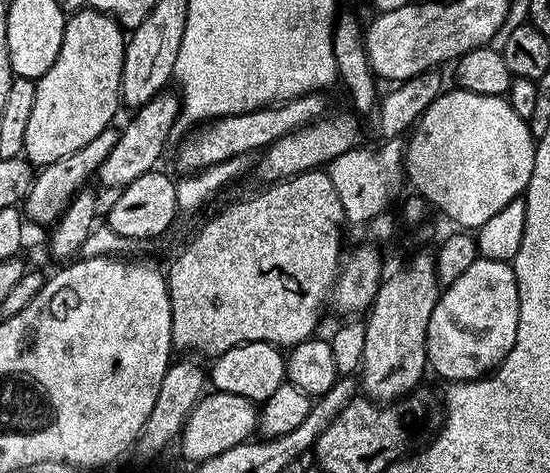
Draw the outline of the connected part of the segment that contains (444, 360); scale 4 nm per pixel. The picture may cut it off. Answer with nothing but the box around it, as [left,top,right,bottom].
[427,257,518,381]

